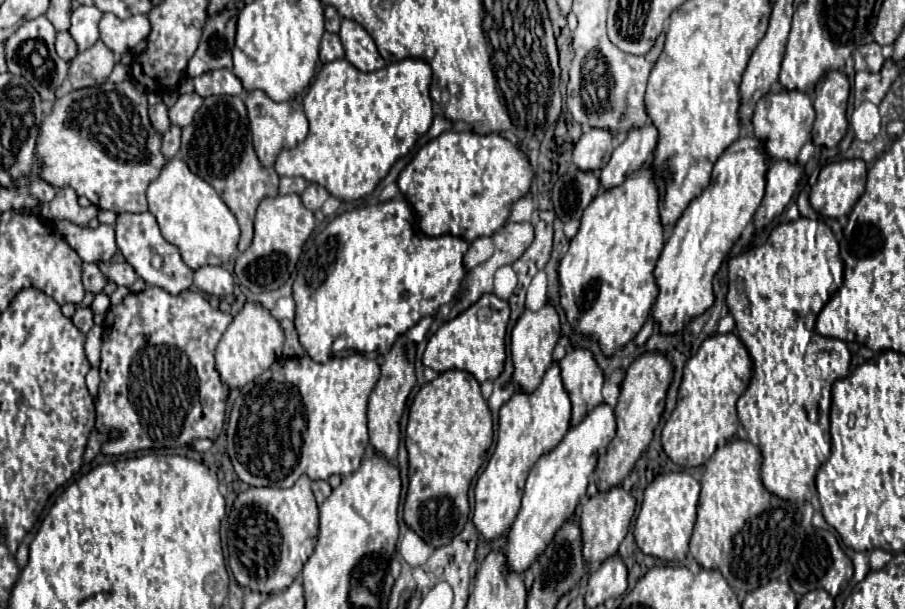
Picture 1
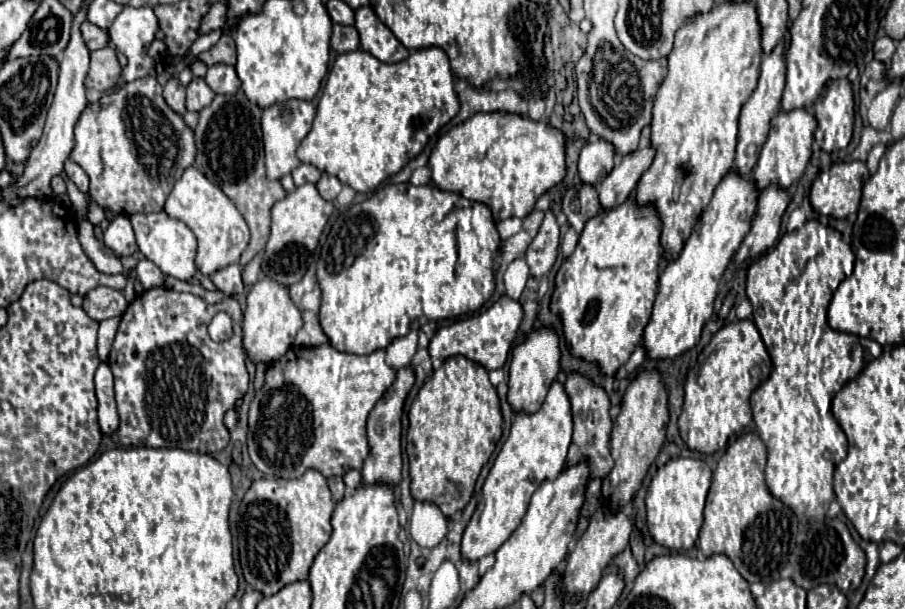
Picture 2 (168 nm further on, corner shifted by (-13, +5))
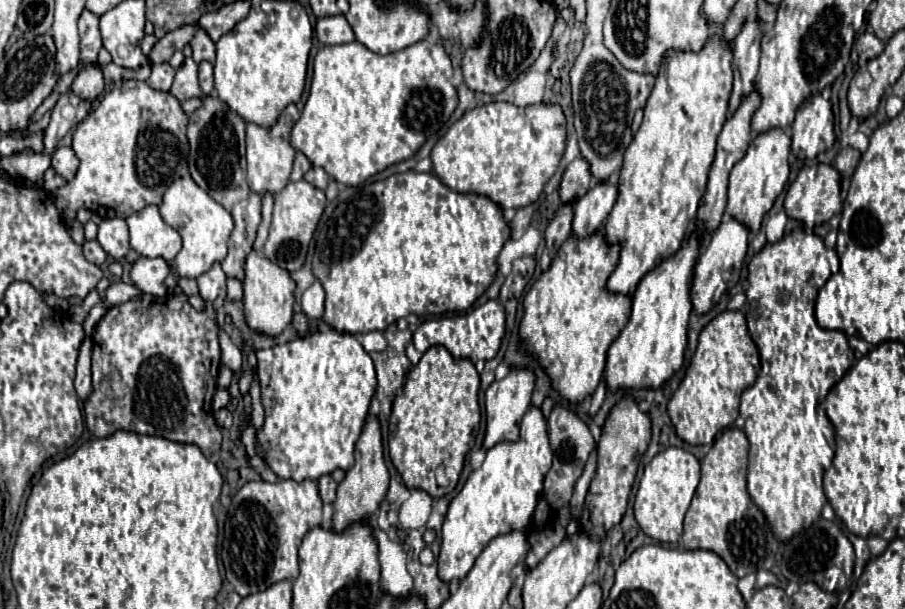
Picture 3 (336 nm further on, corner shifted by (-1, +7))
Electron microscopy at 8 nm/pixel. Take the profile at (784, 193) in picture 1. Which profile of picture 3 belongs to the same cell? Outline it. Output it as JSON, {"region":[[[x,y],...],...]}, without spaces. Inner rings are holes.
{"region":[[[730,219],[722,223],[716,233],[710,237],[708,249],[702,251],[702,261],[698,261],[698,269],[694,269],[694,311],[696,313],[706,313],[710,307],[714,307],[720,297],[738,283],[742,263],[748,251],[748,241],[750,241],[750,229],[736,221]]]}

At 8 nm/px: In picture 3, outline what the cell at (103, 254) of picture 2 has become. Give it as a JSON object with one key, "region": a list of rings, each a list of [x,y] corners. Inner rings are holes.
{"region":[[[84,241],[82,249],[84,249],[84,257],[86,257],[90,263],[94,263],[94,265],[100,267],[100,265],[106,261],[106,251],[104,251],[96,241]]]}

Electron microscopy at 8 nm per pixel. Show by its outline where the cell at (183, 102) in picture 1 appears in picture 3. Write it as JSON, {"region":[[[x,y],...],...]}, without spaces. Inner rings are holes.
{"region":[[[186,59],[182,67],[176,71],[170,95],[174,95],[180,103],[194,97],[202,97],[202,89],[198,85],[198,65],[194,63],[194,59]]]}

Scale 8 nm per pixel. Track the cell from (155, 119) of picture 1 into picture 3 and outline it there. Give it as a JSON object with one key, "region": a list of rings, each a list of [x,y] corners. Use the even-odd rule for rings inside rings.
{"region":[[[158,63],[158,65],[152,65],[152,75],[148,79],[148,85],[152,89],[158,89],[158,91],[168,91],[172,87],[172,81],[174,81],[174,69],[168,65],[168,63]]]}

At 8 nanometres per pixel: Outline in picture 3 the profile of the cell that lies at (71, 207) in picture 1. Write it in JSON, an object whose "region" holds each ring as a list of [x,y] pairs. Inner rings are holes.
{"region":[[[58,147],[52,155],[52,169],[66,181],[72,181],[78,171],[78,159],[70,147]]]}

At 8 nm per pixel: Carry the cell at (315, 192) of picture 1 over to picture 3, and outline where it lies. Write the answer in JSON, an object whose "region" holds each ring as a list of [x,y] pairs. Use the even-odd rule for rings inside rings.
{"region":[[[312,167],[312,169],[304,175],[304,179],[306,179],[308,183],[312,183],[314,187],[318,187],[318,189],[326,189],[326,183],[328,183],[328,175],[326,175],[324,169],[320,169],[320,167]]]}

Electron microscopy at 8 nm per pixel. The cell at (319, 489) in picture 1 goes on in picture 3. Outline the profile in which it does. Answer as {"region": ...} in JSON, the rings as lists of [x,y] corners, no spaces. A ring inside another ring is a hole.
{"region":[[[324,475],[318,479],[318,489],[320,489],[320,497],[324,503],[334,503],[336,501],[336,481],[330,475]]]}

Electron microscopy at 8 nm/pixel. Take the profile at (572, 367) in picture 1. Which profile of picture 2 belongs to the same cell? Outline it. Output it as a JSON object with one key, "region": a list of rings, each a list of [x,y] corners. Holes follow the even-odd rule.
{"region":[[[578,373],[568,375],[564,389],[570,399],[572,421],[574,421],[572,445],[568,449],[564,467],[572,467],[574,463],[582,463],[582,459],[586,459],[586,463],[590,463],[590,479],[604,479],[614,465],[614,461],[610,457],[610,431],[612,431],[612,421],[608,415],[610,401],[608,401],[604,389],[596,387],[592,381],[588,381],[586,377],[582,377]]]}

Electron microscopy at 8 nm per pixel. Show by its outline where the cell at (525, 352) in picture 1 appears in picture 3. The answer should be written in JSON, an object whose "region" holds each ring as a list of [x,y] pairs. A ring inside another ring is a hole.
{"region":[[[512,367],[508,377],[504,377],[502,381],[494,381],[488,387],[488,391],[486,391],[486,437],[484,437],[486,449],[490,449],[492,445],[496,445],[500,441],[518,439],[518,427],[520,427],[524,413],[530,407],[534,385],[536,385],[536,373],[532,369]]]}

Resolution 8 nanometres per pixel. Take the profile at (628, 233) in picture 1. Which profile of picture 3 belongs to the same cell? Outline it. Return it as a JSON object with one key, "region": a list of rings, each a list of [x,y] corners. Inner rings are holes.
{"region":[[[594,231],[588,237],[570,235],[558,249],[556,257],[552,259],[550,269],[536,279],[536,283],[530,287],[524,299],[524,317],[520,321],[520,339],[524,343],[524,349],[528,353],[538,355],[538,361],[544,367],[544,371],[550,375],[552,385],[568,401],[580,403],[584,401],[586,395],[594,393],[606,367],[608,349],[630,319],[632,297],[622,293],[612,293],[606,289],[608,277],[616,269],[618,259],[620,259],[620,245],[618,243],[610,245],[604,233]]]}

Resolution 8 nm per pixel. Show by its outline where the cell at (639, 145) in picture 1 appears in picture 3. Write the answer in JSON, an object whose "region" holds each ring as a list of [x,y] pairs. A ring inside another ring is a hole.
{"region":[[[612,175],[604,181],[596,181],[586,195],[574,203],[574,229],[572,235],[588,237],[604,225],[604,219],[612,211],[618,197],[618,177]]]}

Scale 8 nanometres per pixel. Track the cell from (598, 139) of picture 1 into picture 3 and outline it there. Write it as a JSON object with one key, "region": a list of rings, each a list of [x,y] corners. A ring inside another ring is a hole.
{"region":[[[578,157],[572,163],[568,163],[562,175],[562,183],[560,183],[562,203],[566,201],[574,203],[574,199],[582,197],[582,193],[590,189],[590,183],[592,183],[592,171],[590,171],[590,163],[584,157]]]}

